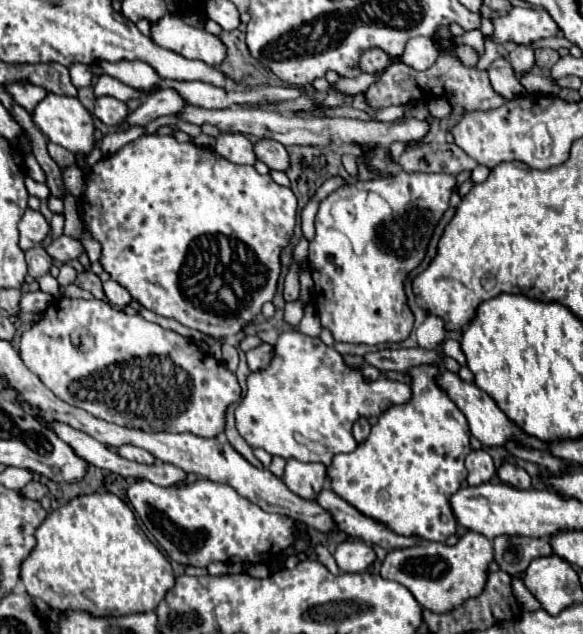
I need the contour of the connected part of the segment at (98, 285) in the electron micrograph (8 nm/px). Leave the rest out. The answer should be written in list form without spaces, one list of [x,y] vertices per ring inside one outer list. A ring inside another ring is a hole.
[[[82,272],[82,274],[78,274],[75,284],[78,284],[80,288],[84,288],[84,290],[90,290],[90,292],[92,292],[92,294],[94,294],[98,300],[108,303],[115,310],[124,310],[125,307],[112,304],[107,298],[104,298],[104,294],[102,294],[102,282],[100,282],[100,278],[98,278],[96,274]]]

